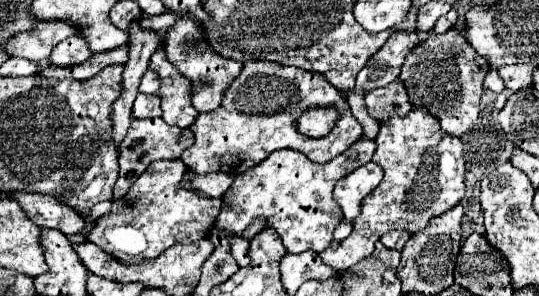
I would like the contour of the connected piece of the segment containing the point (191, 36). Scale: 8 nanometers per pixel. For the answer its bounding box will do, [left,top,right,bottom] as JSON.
[164,20,242,112]

